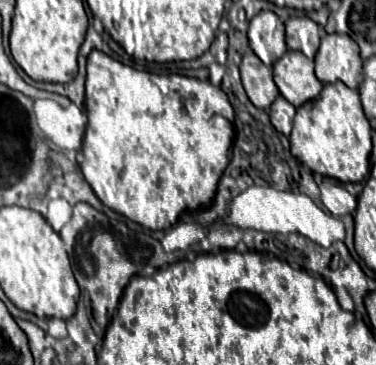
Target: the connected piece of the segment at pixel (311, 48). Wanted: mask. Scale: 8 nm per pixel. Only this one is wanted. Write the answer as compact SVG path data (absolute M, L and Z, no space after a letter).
M290 17L286 21L286 45L292 51L302 51L314 59L320 47L320 27L308 17Z

